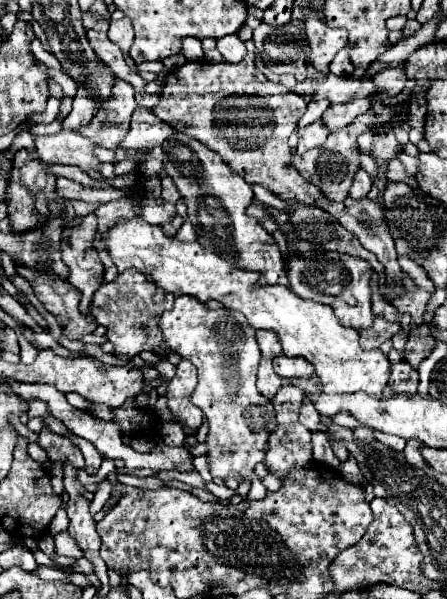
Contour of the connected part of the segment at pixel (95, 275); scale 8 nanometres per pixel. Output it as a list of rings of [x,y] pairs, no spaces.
[[[96,211],[80,217],[78,225],[66,225],[62,231],[62,259],[64,263],[70,267],[70,277],[68,281],[82,293],[80,299],[80,311],[82,315],[90,313],[90,303],[92,303],[92,295],[94,291],[104,283],[104,265],[98,257],[98,249],[94,247],[94,237],[98,233],[98,217]]]

